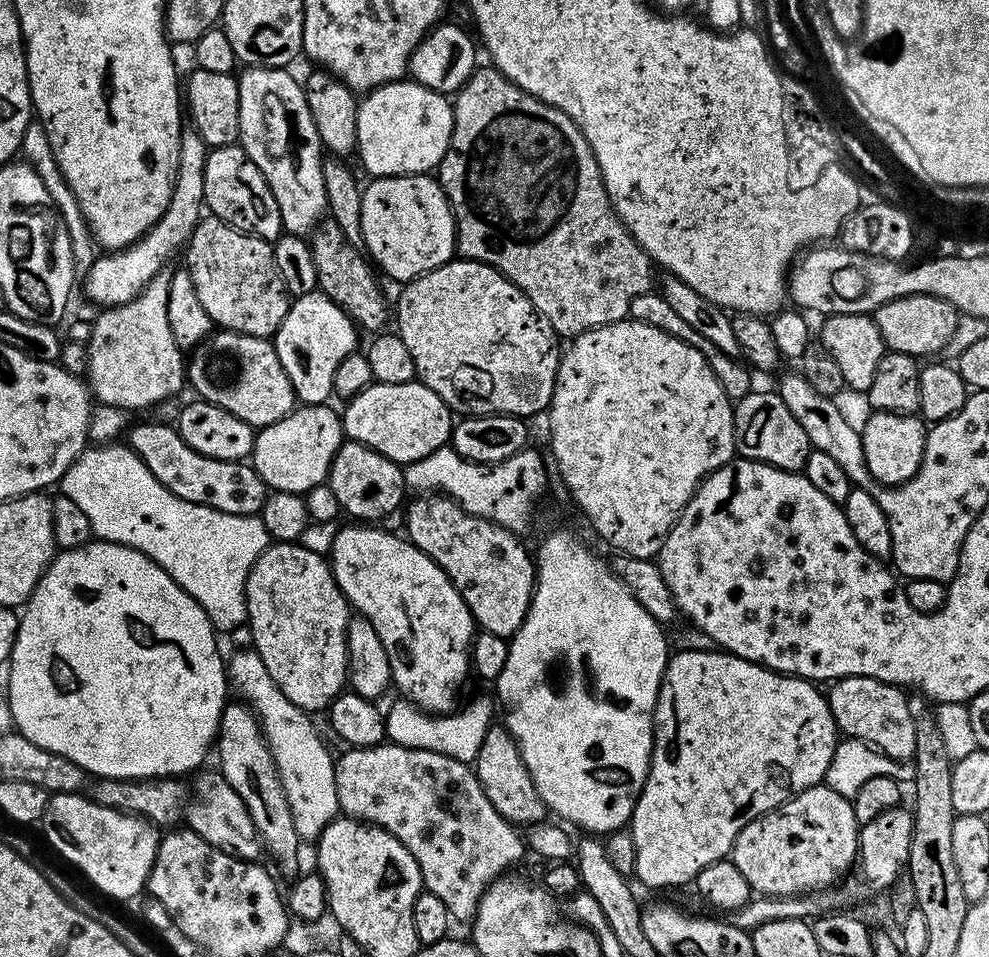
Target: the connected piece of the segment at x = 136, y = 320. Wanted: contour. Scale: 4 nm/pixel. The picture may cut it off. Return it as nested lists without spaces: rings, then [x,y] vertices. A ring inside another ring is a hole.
[[[165,266],[130,302],[103,309],[99,313],[101,316],[92,320],[93,334],[86,343],[88,355],[86,383],[91,395],[101,405],[125,410],[148,408],[151,404],[162,403],[167,396],[172,396],[180,387],[185,387],[186,356],[174,342],[167,313],[172,273],[173,269]]]

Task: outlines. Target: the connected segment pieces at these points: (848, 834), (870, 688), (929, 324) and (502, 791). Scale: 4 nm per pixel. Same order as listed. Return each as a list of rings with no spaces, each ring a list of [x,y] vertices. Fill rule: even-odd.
[[[821,782],[799,792],[797,796],[791,796],[774,811],[751,820],[732,844],[730,858],[734,866],[742,870],[746,882],[750,882],[753,893],[761,896],[802,896],[831,889],[836,879],[839,881],[847,877],[857,863],[859,851],[860,825],[856,823],[851,799],[842,794],[834,794],[834,790]]]
[[[847,676],[829,688],[832,689],[827,689],[826,699],[836,727],[845,737],[866,742],[895,760],[908,762],[915,757],[914,718],[910,714],[908,696],[897,685],[869,676]]]
[[[903,296],[876,309],[874,319],[890,352],[910,354],[917,358],[932,358],[935,352],[947,349],[958,319],[956,308],[937,296]]]
[[[494,722],[490,726],[482,742],[482,750],[478,750],[478,758],[474,761],[474,771],[486,798],[490,798],[490,806],[494,806],[494,810],[498,810],[509,824],[527,826],[543,824],[549,819],[546,802],[542,802],[542,794],[538,794],[534,778],[530,778],[530,770],[526,770],[526,762],[512,732],[503,723]]]

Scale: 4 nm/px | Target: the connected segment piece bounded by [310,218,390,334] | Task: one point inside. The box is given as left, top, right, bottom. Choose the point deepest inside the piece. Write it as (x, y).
(345, 275)

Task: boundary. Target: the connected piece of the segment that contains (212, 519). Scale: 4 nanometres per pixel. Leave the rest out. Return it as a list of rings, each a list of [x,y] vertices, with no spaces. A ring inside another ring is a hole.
[[[120,442],[87,447],[67,468],[60,490],[85,511],[97,539],[138,549],[162,566],[206,610],[212,627],[218,632],[234,630],[247,621],[245,588],[249,572],[272,542],[259,515],[230,515],[180,498],[154,478],[132,448]]]

